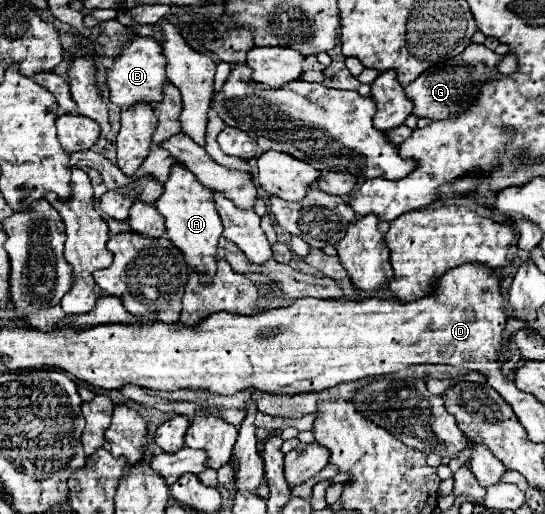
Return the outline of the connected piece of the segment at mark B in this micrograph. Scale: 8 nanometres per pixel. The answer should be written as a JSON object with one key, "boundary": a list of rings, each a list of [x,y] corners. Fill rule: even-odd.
{"boundary":[[[136,37],[132,41],[126,41],[122,43],[120,47],[120,55],[114,57],[114,63],[106,69],[106,85],[108,85],[108,95],[110,95],[110,101],[116,103],[120,109],[128,109],[132,107],[134,103],[158,103],[162,99],[162,85],[168,81],[166,77],[166,71],[164,71],[166,63],[164,63],[164,57],[162,57],[162,47],[156,39],[152,37]]]}

